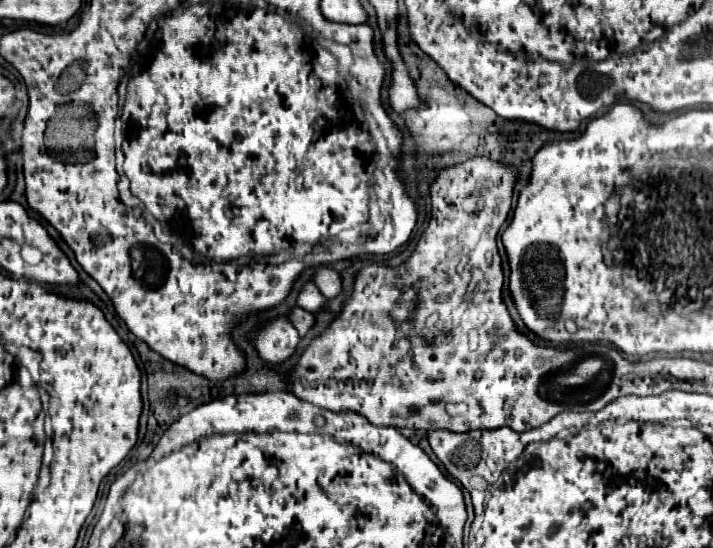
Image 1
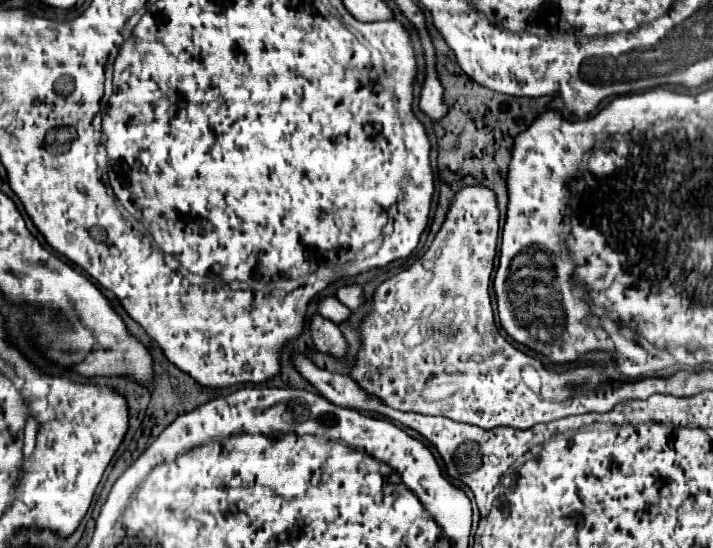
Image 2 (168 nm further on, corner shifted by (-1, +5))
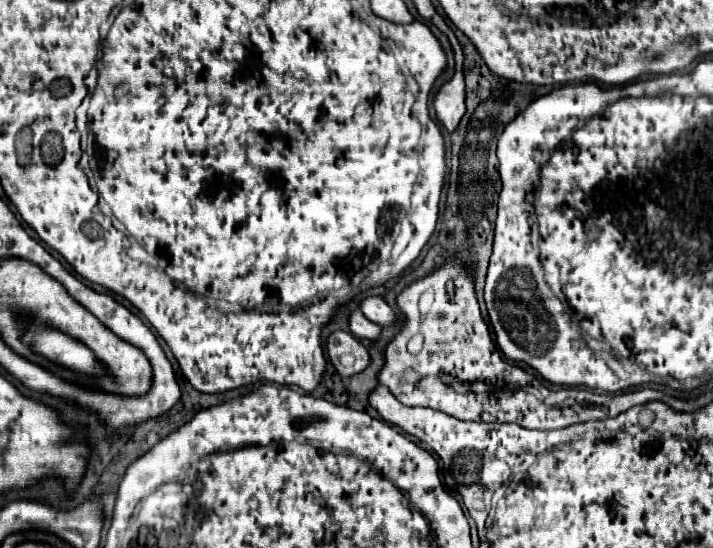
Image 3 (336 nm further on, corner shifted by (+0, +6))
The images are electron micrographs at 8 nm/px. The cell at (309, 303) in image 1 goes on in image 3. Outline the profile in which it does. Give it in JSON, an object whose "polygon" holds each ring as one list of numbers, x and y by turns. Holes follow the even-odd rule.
{"polygon":[[358,309,350,313,348,325,350,325,350,331,352,331,356,337,360,337,360,339,370,339,370,341,374,341,374,339,380,335,380,331,382,331,376,323,368,321]]}

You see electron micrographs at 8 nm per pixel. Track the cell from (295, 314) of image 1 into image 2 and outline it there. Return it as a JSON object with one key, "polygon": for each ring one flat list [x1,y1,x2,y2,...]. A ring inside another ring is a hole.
{"polygon":[[313,316,311,320,311,336,315,342,315,348,323,354,331,354,335,358,345,358,349,352,347,340,343,336,343,332,339,330,339,326,323,316]]}

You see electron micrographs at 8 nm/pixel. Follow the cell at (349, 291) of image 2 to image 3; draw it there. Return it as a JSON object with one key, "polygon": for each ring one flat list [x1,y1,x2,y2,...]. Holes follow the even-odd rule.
{"polygon":[[366,297,360,301,360,311,366,319,370,319,376,325,392,325,394,323,394,311,386,305,382,297]]}

